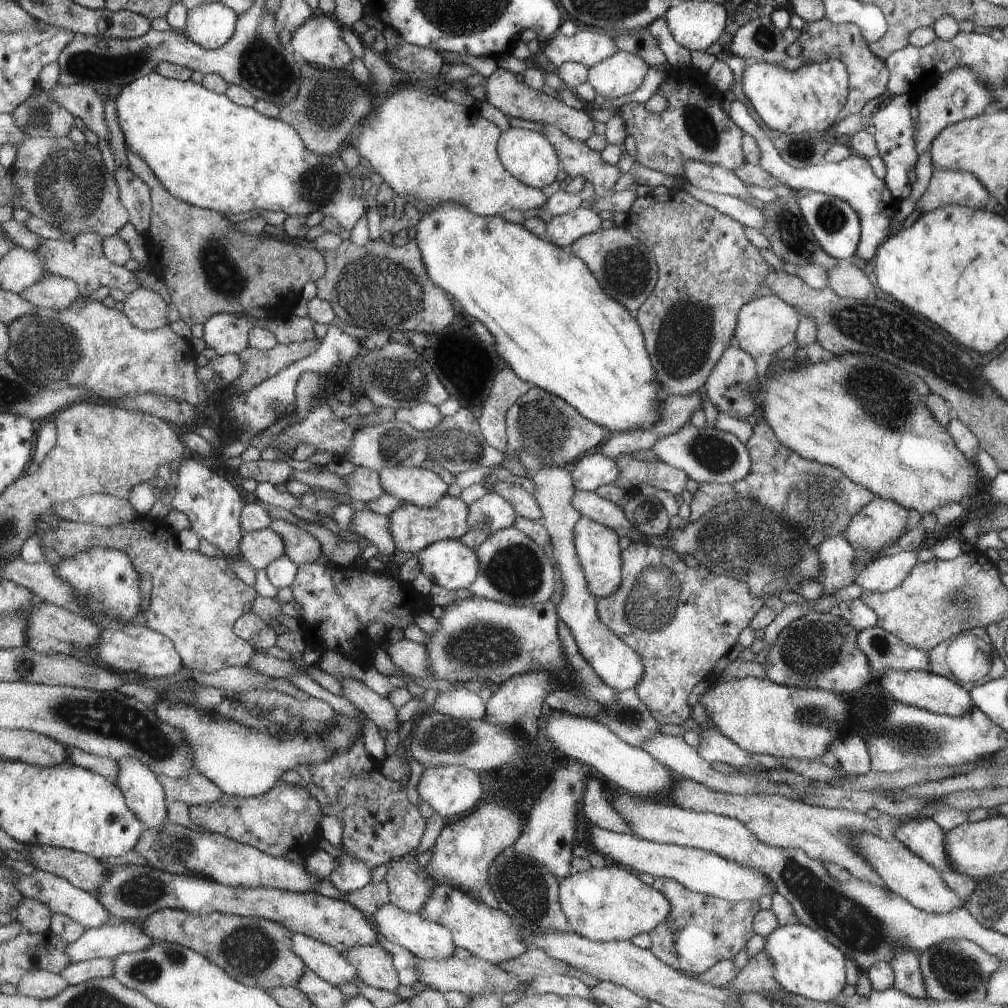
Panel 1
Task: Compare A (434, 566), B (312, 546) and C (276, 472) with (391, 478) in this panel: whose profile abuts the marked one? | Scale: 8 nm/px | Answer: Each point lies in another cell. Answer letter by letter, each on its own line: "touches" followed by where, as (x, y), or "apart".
A: apart
B: apart
C: apart

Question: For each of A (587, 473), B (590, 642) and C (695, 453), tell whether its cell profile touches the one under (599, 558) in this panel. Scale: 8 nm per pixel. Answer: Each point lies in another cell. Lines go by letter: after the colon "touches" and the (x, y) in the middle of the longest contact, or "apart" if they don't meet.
A: apart
B: touches (579, 560)
C: apart

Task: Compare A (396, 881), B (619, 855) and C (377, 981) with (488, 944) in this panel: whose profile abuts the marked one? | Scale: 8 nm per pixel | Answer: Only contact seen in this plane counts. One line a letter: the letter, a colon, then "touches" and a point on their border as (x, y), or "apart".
A: touches (429, 897)
B: apart
C: apart

